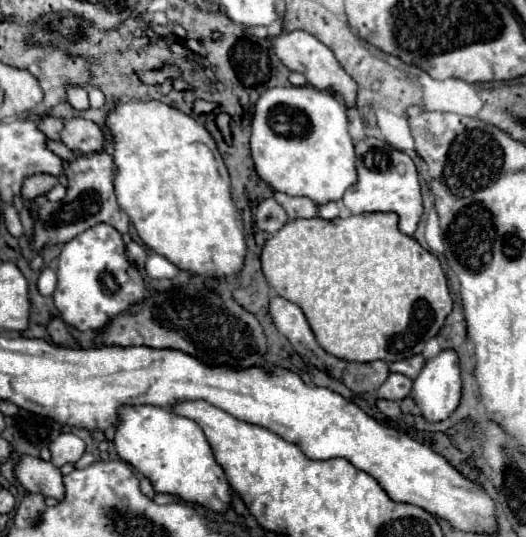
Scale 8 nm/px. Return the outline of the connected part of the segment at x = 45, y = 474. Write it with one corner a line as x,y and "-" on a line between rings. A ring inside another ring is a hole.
22,456
16,466
16,478
28,492
52,496
58,502
64,500
64,478
60,468
56,468
52,462
44,462
42,458
34,456

